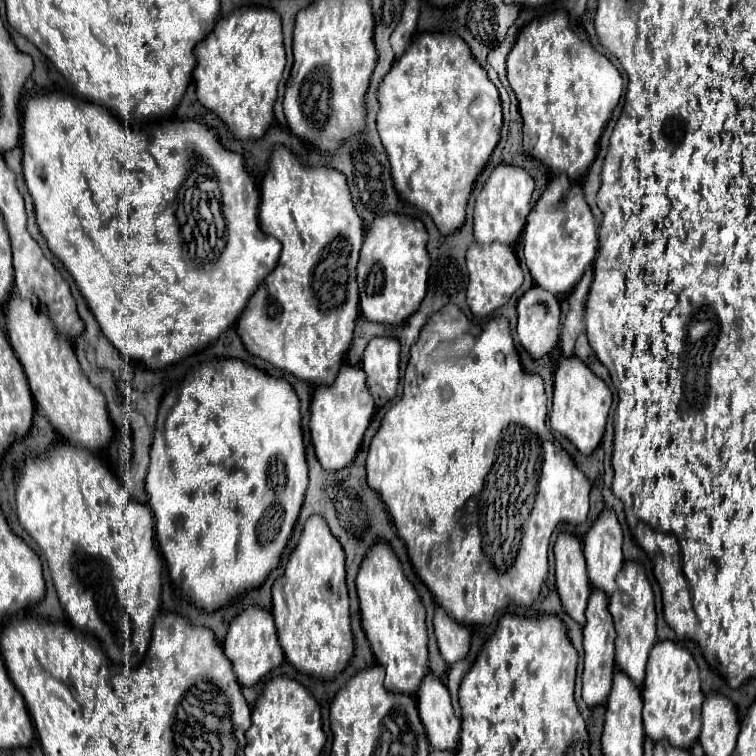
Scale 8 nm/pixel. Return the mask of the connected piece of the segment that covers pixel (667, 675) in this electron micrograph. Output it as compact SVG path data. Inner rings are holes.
M657 641L647 659L647 675L643 683L643 727L653 741L667 739L675 747L689 749L701 731L703 691L699 683L699 667L685 647L673 641Z

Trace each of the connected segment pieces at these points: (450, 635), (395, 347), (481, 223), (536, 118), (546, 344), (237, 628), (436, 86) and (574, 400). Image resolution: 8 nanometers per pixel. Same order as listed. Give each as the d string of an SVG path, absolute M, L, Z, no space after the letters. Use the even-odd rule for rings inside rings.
M437 605L435 609L433 625L435 625L435 637L443 659L449 665L455 661L461 661L469 651L471 631L467 627L461 627L455 619L451 619L447 611L441 609L441 605Z
M373 337L365 347L361 367L377 407L383 407L397 395L399 341L395 337Z
M499 163L489 173L473 209L473 231L475 241L479 245L489 245L493 241L513 245L525 227L525 219L531 211L531 195L533 195L533 179L531 175L507 163Z
M561 11L561 13L553 13L549 17L533 19L529 25L525 25L521 29L521 33L517 35L517 41L515 41L515 45L513 45L513 49L511 49L509 57L507 57L507 79L509 79L509 85L511 85L513 93L515 93L515 97L517 97L519 113L523 117L523 149L525 149L525 153L531 155L531 157L535 157L537 161L541 161L555 175L567 175L567 177L571 177L571 181L575 181L577 177L583 177L587 173L589 165L595 159L599 137L601 137L601 133L603 133L603 129L605 129L605 125L607 125L607 121L611 117L611 111L617 107L617 103L621 99L621 93L623 93L623 77L617 71L617 67L605 55L601 55L599 51L595 51L591 47L591 43L589 43L587 33L579 25L575 25L565 11Z
M531 287L517 303L517 335L533 359L547 355L559 335L559 301L541 287Z
M259 605L247 607L237 617L233 617L227 629L227 637L223 641L223 651L225 651L225 657L231 661L241 685L255 685L269 671L279 667L285 659L283 649L279 647L279 641L277 641L275 621L271 619L271 613Z
M419 33L417 37L413 37L413 41L409 43L407 51L393 63L391 71L387 73L387 77L381 81L379 89L377 89L377 101L379 101L379 115L377 115L377 129L379 129L379 137L381 143L387 151L389 163L391 163L391 177L395 183L395 189L399 191L399 197L413 203L415 207L423 209L425 213L429 213L437 225L437 229L441 231L441 235L449 235L453 231L457 231L463 221L465 221L465 205L471 193L471 187L477 179L477 175L481 173L481 169L485 167L485 163L489 161L497 141L499 141L499 131L501 131L501 99L497 93L497 87L487 79L485 69L473 59L467 43L463 43L463 39L459 39L459 35L455 33Z
M561 357L553 377L553 407L549 413L551 431L567 437L583 455L589 455L603 437L607 413L611 407L611 391L593 375L593 371L577 357Z

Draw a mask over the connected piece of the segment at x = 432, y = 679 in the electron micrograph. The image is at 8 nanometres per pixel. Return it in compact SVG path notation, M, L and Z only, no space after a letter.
M427 673L423 677L417 691L417 705L431 747L455 751L461 725L453 715L449 691L437 675Z

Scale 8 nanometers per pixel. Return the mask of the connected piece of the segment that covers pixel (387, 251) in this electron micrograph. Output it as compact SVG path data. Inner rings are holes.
M397 213L375 217L365 231L357 265L359 305L363 317L383 325L397 325L405 321L411 313L419 309L419 303L425 297L427 271L429 271L429 253L427 253L425 225L419 219Z

